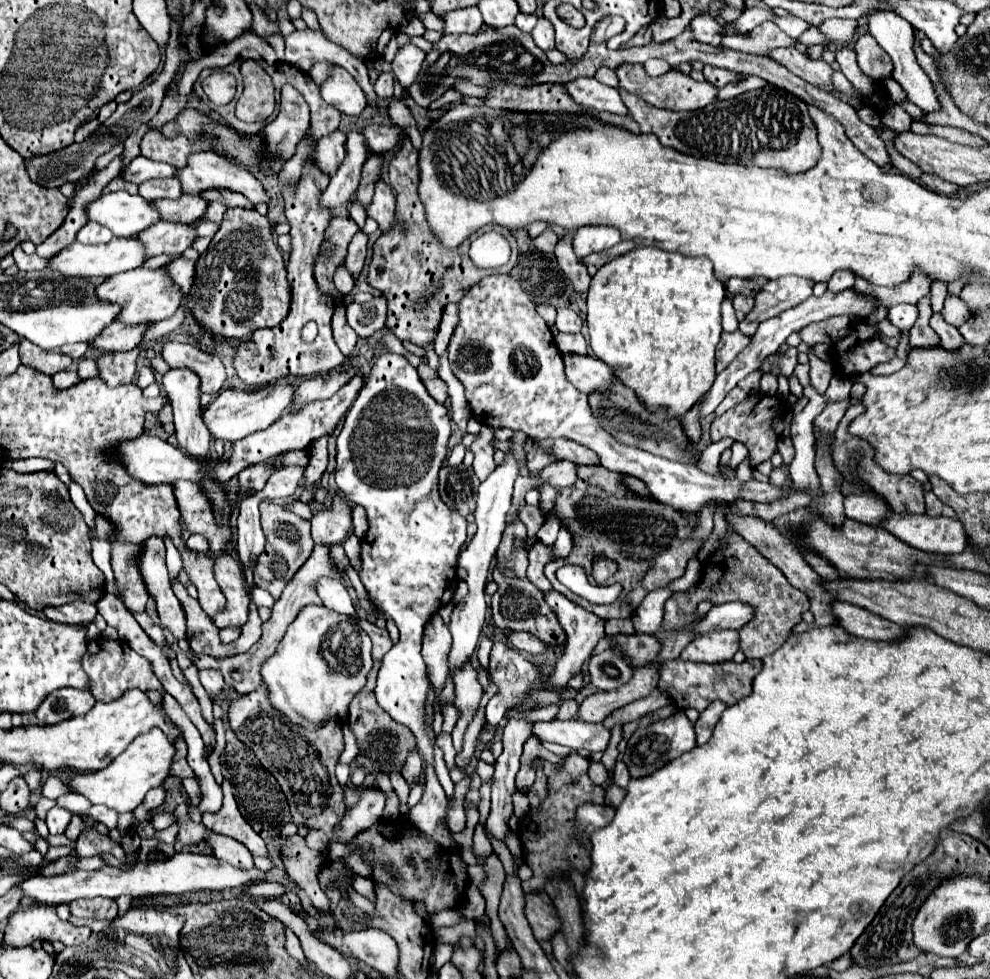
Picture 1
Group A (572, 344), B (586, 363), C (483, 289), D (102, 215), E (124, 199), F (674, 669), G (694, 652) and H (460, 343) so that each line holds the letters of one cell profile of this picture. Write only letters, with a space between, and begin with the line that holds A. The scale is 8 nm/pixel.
A
B
C H
D E
F
G

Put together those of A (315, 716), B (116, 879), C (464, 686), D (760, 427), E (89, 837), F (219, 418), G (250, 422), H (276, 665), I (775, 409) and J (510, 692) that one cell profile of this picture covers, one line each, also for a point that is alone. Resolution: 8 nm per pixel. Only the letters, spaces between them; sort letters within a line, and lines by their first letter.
A H
B
C
D I
E
F G
J

